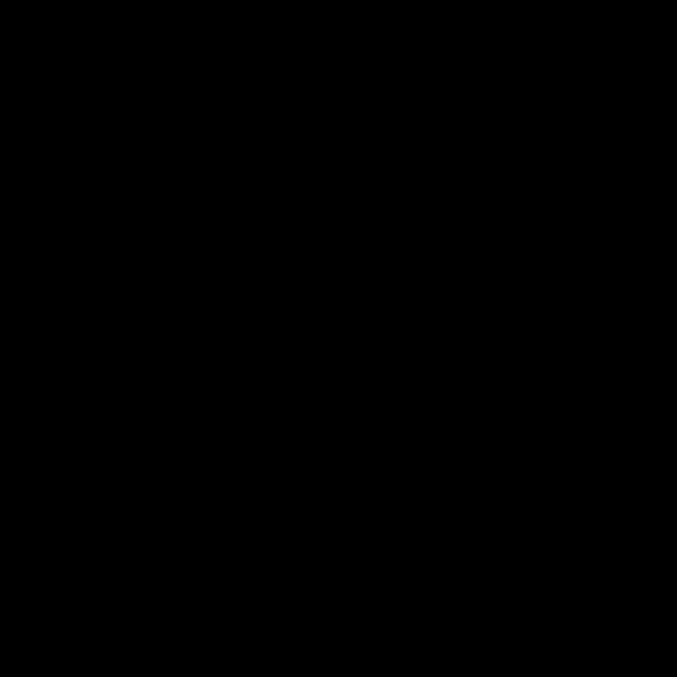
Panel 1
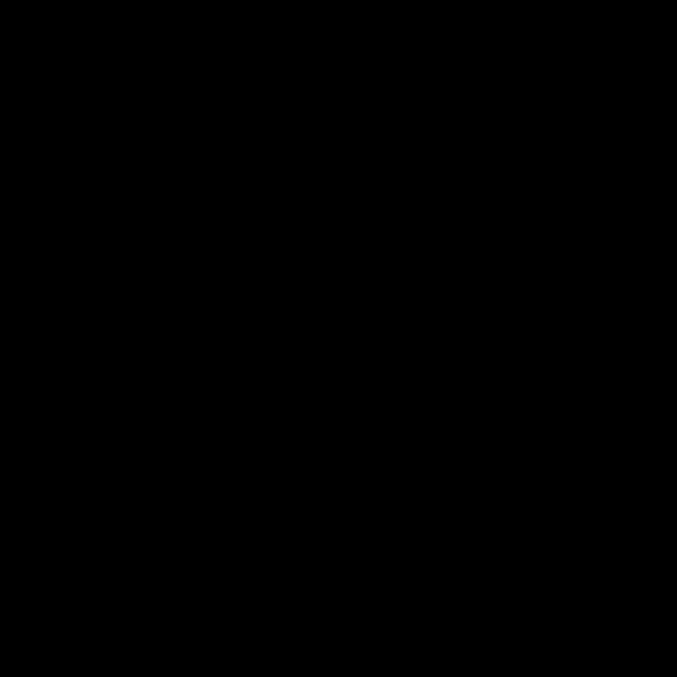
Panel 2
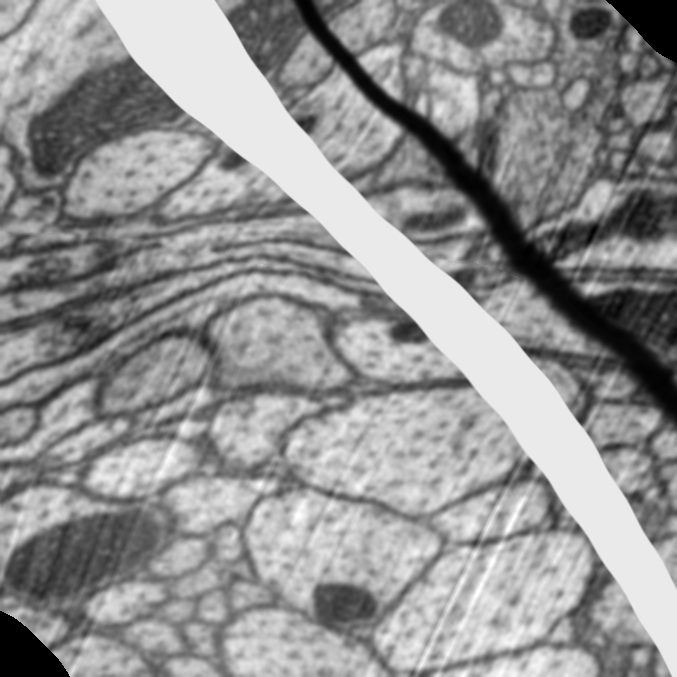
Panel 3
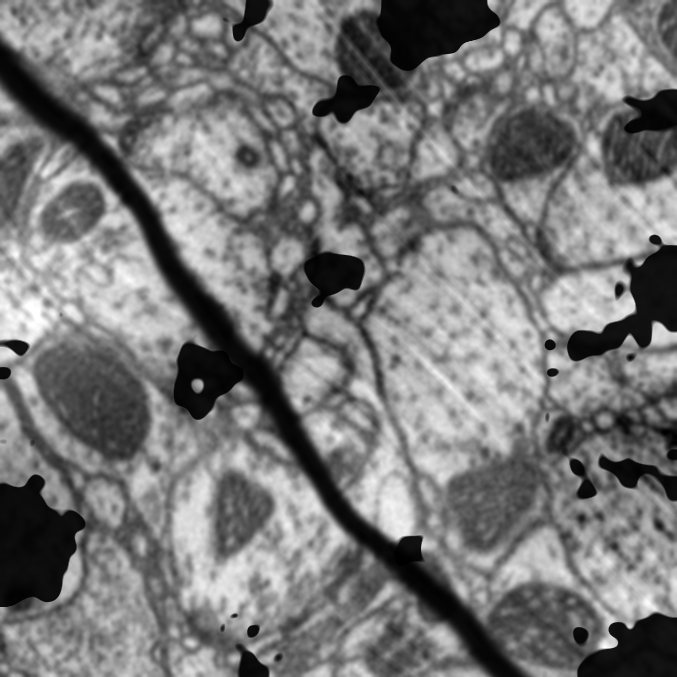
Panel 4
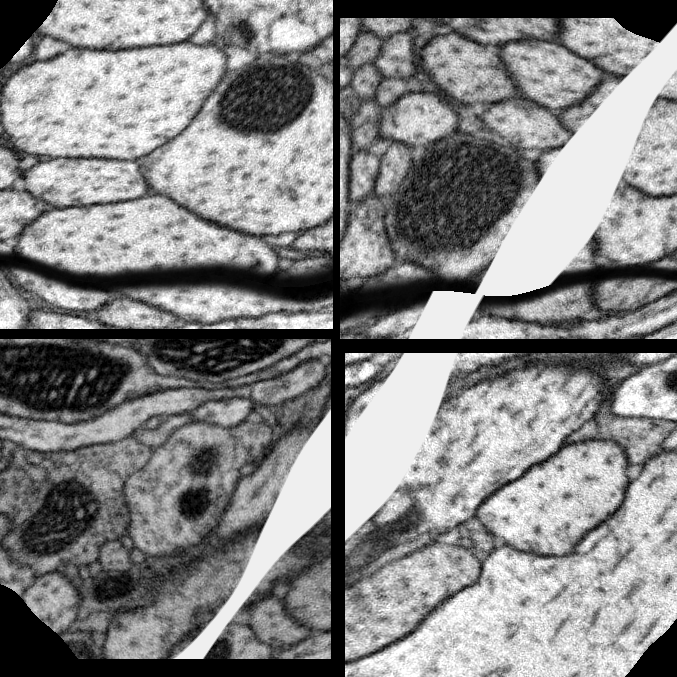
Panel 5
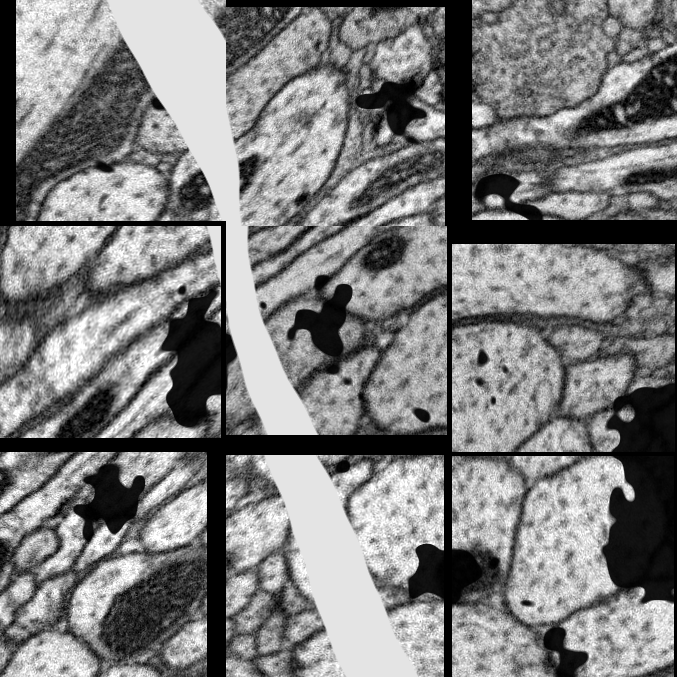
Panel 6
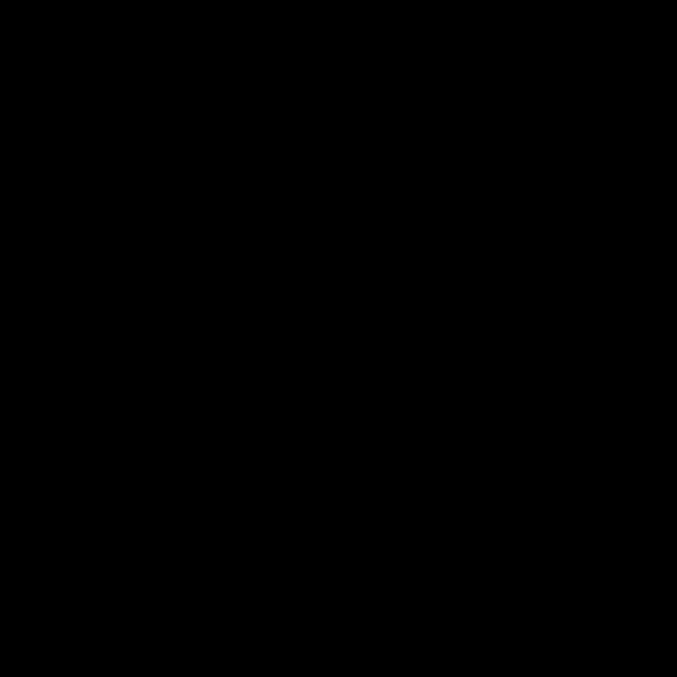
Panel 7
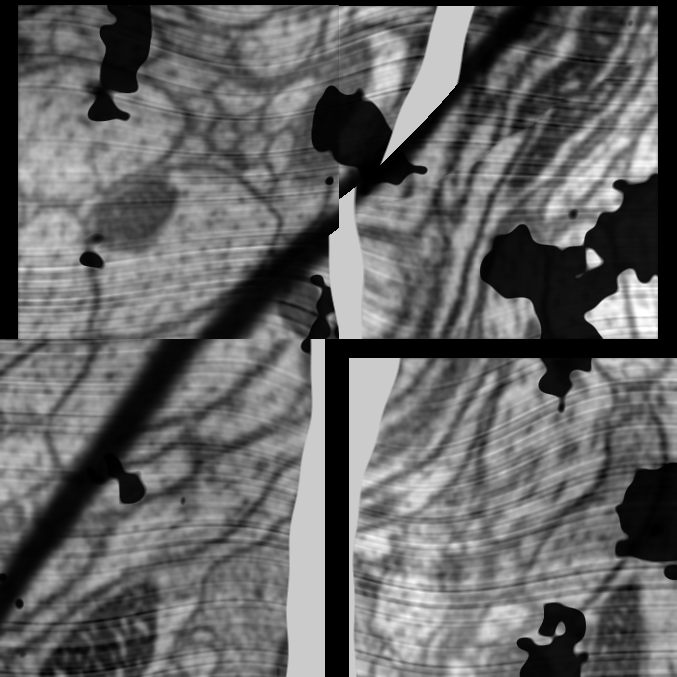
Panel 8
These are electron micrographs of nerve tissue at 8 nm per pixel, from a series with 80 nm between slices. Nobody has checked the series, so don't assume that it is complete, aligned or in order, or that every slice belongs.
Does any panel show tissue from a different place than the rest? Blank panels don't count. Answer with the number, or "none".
4

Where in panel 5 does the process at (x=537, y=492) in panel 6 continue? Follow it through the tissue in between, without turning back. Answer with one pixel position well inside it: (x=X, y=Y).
(x=131, y=108)

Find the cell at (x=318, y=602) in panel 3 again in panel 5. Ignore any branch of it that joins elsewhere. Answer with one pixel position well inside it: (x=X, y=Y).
(x=262, y=147)

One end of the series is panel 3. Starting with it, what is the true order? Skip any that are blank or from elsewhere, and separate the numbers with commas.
3, 6, 8, 5

